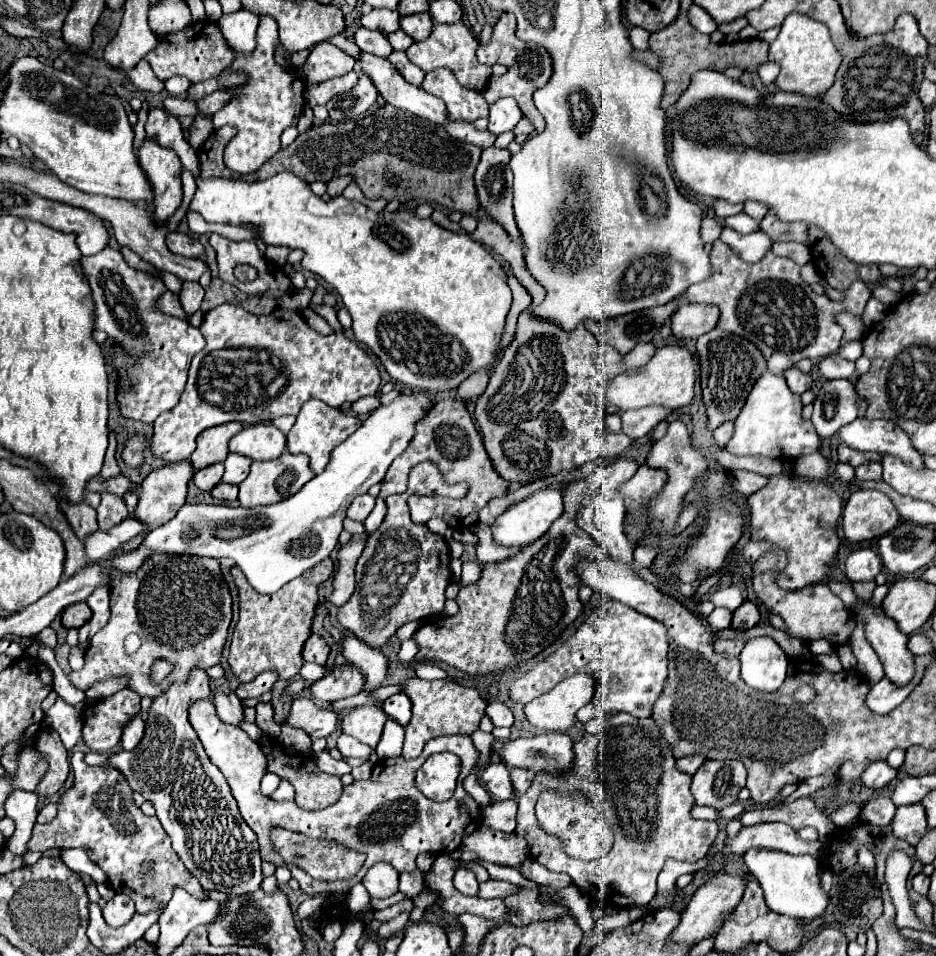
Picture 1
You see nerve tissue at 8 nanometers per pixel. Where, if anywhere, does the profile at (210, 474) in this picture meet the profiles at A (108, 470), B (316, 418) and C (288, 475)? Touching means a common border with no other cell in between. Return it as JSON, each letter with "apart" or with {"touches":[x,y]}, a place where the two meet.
{"A":"apart","B":"apart","C":"apart"}

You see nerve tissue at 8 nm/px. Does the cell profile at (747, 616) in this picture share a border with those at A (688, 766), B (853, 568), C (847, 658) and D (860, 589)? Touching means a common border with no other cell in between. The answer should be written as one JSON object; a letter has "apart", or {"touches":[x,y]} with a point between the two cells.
{"A":"apart","B":"apart","C":"apart","D":"apart"}

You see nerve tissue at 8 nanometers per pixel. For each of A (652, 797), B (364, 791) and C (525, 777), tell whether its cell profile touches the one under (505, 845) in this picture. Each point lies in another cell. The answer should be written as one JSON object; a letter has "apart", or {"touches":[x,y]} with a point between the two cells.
{"A":{"touches":[525,840]},"B":{"touches":[475,829]},"C":"apart"}

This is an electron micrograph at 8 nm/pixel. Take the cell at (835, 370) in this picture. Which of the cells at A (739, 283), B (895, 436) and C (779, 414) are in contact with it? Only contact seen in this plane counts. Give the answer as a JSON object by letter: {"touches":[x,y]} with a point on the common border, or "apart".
{"A":{"touches":[826,356]},"B":"apart","C":"apart"}

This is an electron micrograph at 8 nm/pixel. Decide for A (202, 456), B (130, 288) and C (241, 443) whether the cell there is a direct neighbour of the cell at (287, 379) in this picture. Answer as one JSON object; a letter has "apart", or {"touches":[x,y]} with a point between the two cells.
{"A":{"touches":[208,428]},"B":{"touches":[177,401]},"C":{"touches":[256,422]}}

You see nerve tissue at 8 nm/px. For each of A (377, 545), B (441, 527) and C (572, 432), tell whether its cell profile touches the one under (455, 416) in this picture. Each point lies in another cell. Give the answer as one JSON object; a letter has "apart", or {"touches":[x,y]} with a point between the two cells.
{"A":{"touches":[410,514]},"B":{"touches":[443,520]},"C":{"touches":[487,451]}}

